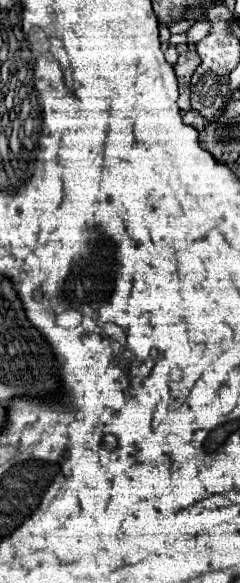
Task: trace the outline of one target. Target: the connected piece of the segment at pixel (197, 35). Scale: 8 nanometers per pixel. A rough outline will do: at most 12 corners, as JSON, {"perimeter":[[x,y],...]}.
{"perimeter":[[204,20],[196,22],[188,30],[188,44],[200,42],[210,24]]}

